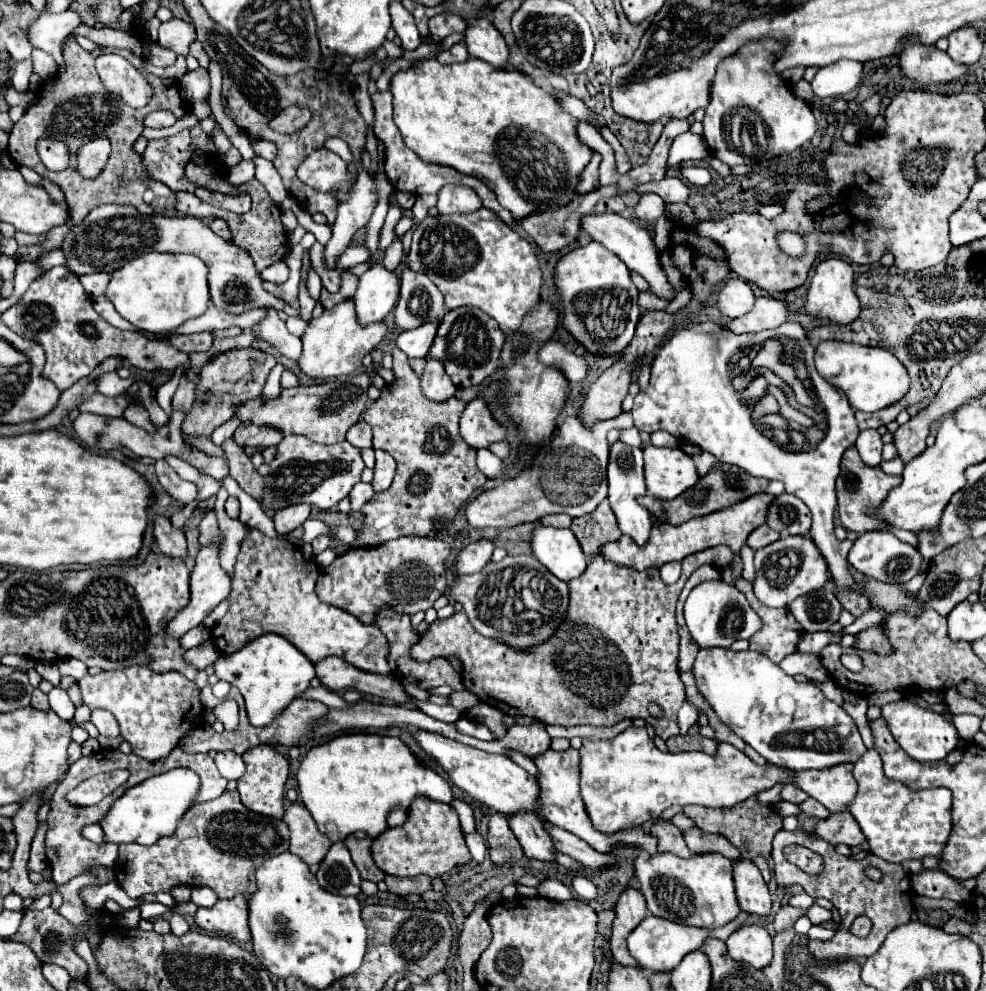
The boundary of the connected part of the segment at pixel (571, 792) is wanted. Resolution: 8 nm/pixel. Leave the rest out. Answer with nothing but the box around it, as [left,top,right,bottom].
[534,748,656,854]

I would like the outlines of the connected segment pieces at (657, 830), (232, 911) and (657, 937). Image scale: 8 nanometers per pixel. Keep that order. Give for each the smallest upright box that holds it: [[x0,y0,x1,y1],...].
[[650,822,692,858],[196,896,250,944],[628,912,748,972]]

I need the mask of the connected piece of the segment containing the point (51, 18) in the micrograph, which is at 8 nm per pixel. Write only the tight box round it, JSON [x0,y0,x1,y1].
[26,10,80,65]

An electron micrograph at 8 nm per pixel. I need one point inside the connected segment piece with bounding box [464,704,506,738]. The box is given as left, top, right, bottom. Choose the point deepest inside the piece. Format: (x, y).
(492, 717)

